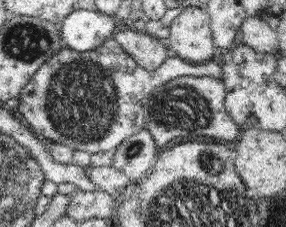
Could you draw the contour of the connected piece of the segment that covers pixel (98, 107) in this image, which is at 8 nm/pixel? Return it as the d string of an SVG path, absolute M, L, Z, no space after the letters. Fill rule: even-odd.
M113 37L101 44L97 49L88 52L78 52L67 47L61 49L61 53L53 54L37 71L30 77L28 84L18 95L21 105L18 106L21 115L27 119L29 127L42 139L58 141L73 147L75 150L109 151L123 143L133 133L141 131L145 123L142 100L153 88L169 83L175 77L181 75L209 75L217 79L223 79L224 69L220 62L211 60L203 63L189 63L169 53L169 57L155 70L147 71L135 63L129 54L114 40Z

